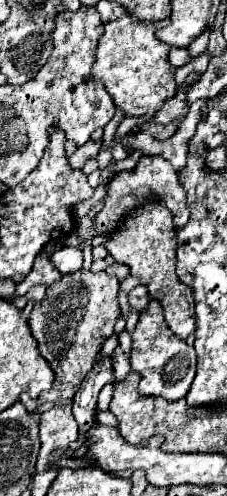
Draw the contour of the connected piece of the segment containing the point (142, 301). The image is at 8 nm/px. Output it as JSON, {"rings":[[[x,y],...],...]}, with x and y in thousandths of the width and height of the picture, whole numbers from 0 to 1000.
{"rings":[[[604,575],[564,595],[573,615],[617,633],[648,617],[665,603],[652,585],[634,575]]]}

